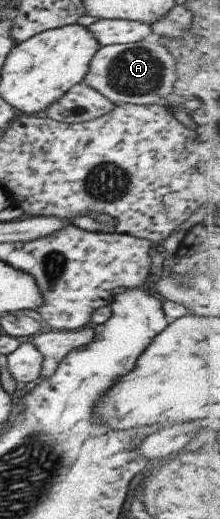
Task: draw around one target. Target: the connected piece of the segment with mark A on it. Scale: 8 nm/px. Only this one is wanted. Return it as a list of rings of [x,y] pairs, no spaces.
[[[136,41],[122,47],[120,44],[103,45],[91,56],[82,79],[87,87],[101,93],[115,104],[149,105],[162,103],[172,97],[177,65],[169,50],[161,44]]]

